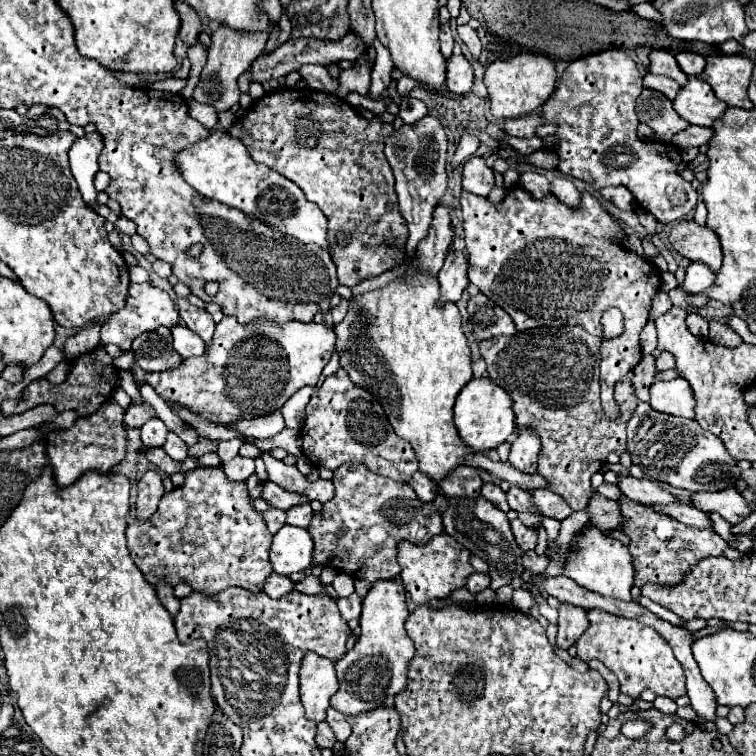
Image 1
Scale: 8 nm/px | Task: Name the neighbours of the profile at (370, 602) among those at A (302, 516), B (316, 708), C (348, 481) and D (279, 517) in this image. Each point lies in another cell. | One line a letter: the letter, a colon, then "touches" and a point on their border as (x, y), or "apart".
A: apart
B: touches (337, 682)
C: touches (385, 579)
D: apart

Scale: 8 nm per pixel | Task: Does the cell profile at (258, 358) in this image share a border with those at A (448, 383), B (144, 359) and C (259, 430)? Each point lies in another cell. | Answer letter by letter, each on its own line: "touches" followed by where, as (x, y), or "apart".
A: touches (335, 338)
B: touches (165, 370)
C: touches (255, 417)

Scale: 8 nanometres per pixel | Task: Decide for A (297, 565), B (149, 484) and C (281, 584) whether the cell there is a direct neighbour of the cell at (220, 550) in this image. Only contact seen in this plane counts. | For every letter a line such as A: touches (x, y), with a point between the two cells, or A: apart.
A: touches (268, 554)
B: touches (157, 506)
C: touches (265, 581)

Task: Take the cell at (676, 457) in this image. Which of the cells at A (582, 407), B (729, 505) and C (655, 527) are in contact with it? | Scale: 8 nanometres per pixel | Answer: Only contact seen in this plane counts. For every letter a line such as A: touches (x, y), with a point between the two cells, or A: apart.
A: touches (626, 426)
B: touches (713, 491)
C: apart

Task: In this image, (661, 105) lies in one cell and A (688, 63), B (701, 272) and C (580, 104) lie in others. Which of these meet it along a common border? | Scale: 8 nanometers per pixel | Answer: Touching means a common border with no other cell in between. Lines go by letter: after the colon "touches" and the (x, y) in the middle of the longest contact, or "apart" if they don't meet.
A: apart
B: apart
C: touches (634, 106)

